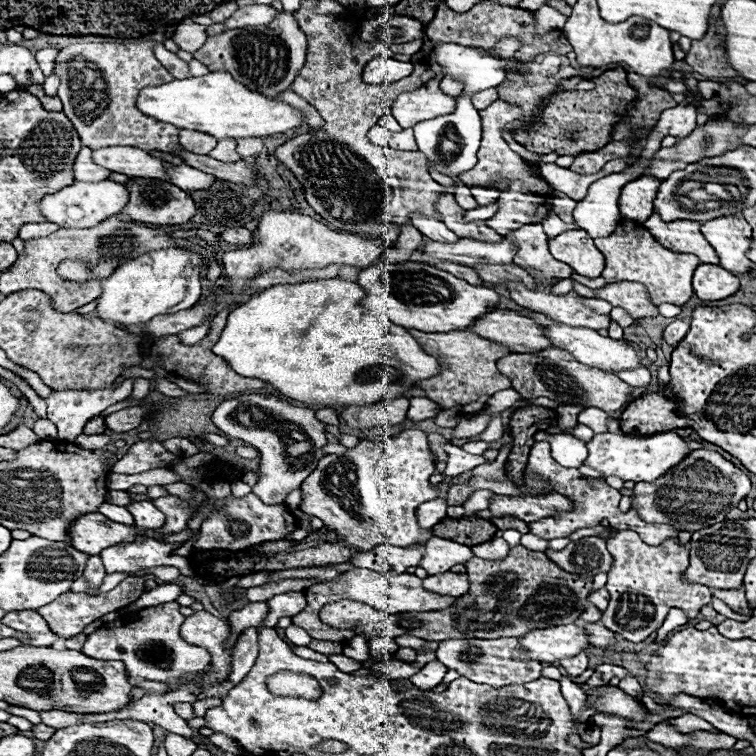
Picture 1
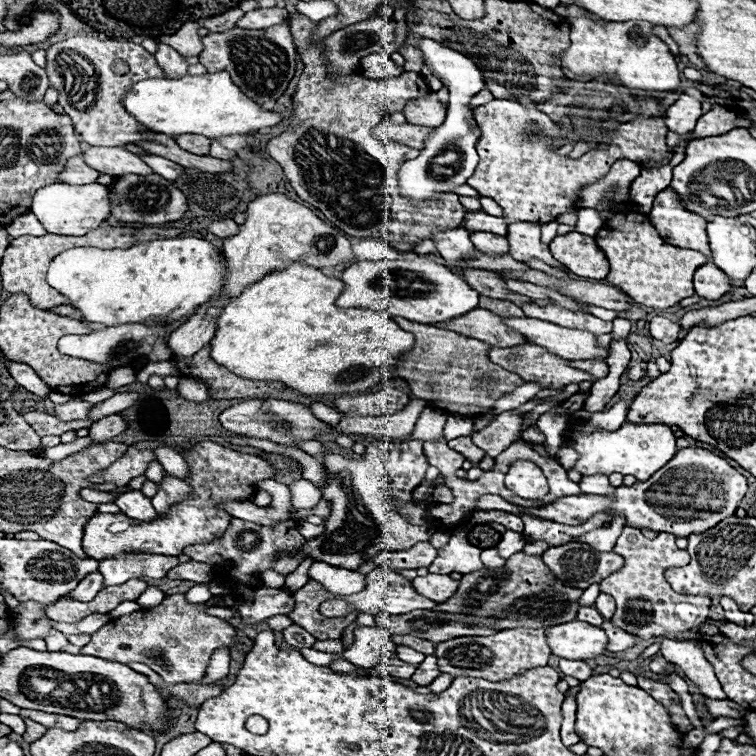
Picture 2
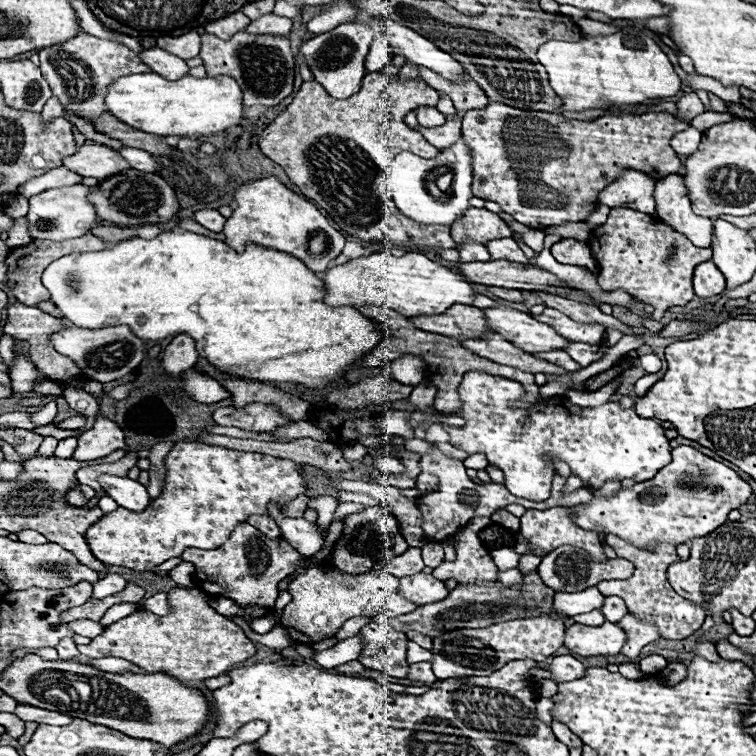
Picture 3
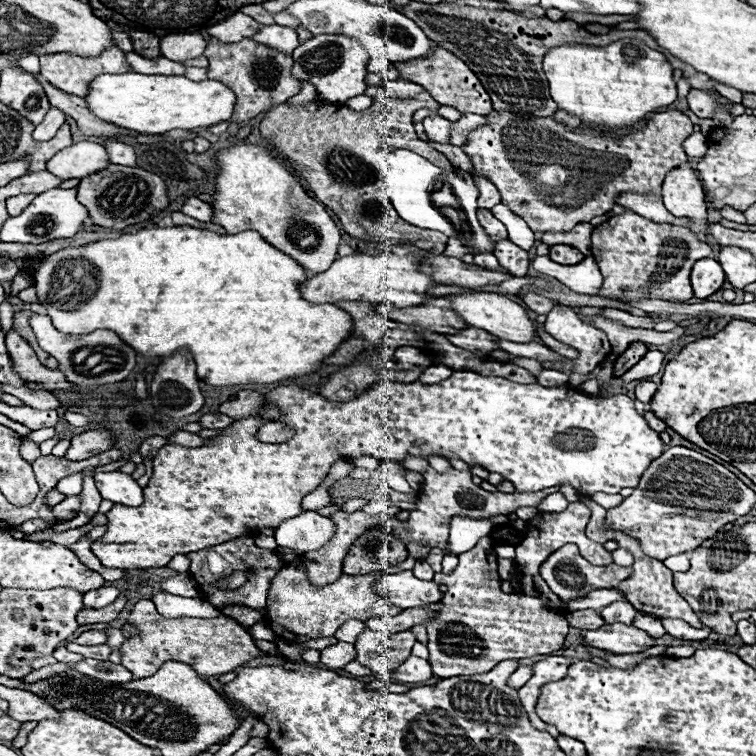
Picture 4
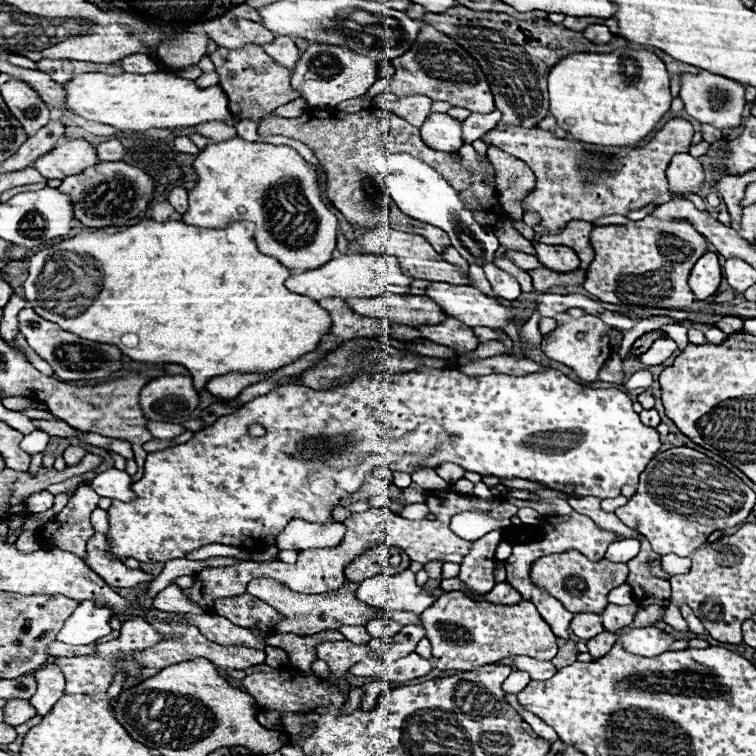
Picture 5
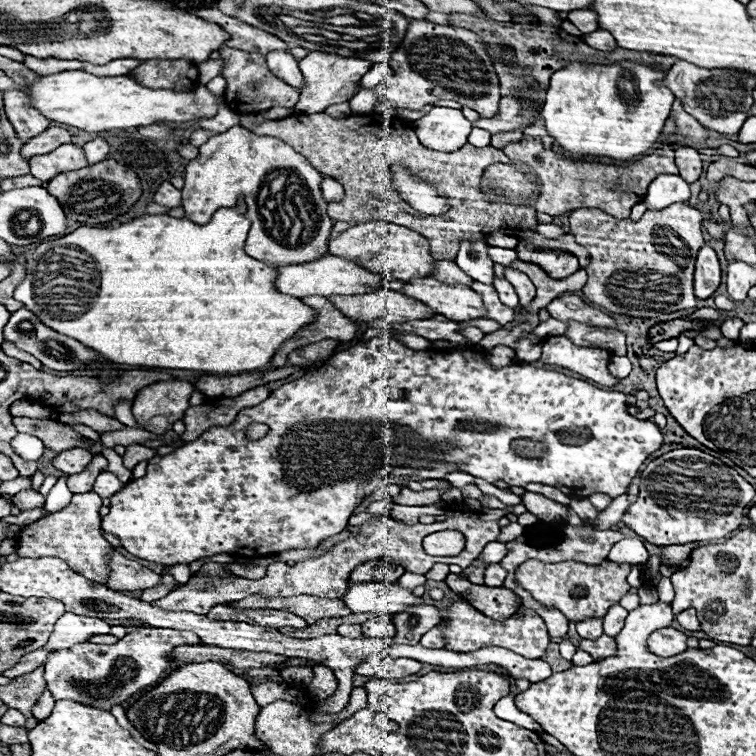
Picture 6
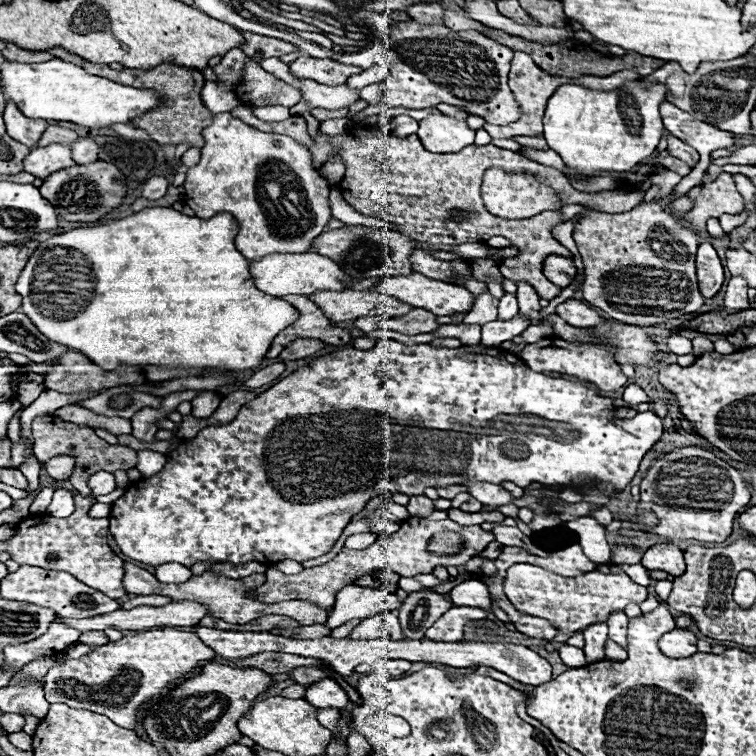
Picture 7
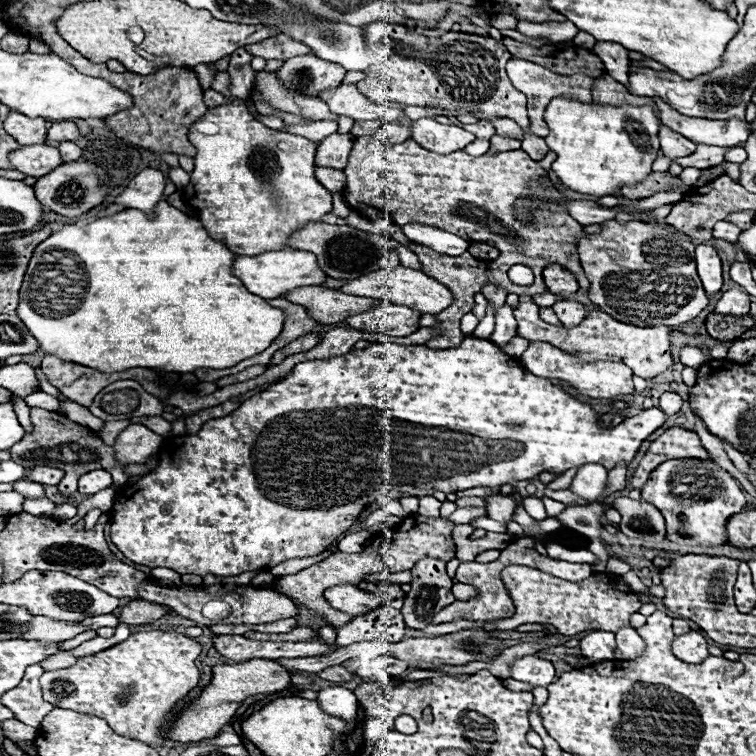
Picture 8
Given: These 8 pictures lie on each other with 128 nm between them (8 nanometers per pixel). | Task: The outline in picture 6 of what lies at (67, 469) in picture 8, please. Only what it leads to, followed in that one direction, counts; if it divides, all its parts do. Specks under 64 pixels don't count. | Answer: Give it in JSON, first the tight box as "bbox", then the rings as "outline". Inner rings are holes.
{"bbox":[14,418,156,494],"outline":[[[14,418],[14,424],[18,432],[32,434],[44,442],[44,446],[52,452],[68,450],[68,448],[84,448],[90,450],[90,444],[86,444],[84,436],[76,430],[72,430],[66,424],[60,424],[56,420],[36,420],[36,418]],[[138,444],[126,446],[126,452],[124,452],[124,456],[122,456],[122,458],[124,458],[124,466],[132,470],[138,462],[150,460],[154,454],[156,454],[154,448],[146,448],[146,446],[138,446]],[[94,454],[92,456],[92,462],[78,474],[72,474],[70,476],[70,490],[74,494],[82,494],[82,492],[90,492],[92,490],[92,484],[94,484],[94,478],[108,466],[108,460],[102,456],[102,454]]]}

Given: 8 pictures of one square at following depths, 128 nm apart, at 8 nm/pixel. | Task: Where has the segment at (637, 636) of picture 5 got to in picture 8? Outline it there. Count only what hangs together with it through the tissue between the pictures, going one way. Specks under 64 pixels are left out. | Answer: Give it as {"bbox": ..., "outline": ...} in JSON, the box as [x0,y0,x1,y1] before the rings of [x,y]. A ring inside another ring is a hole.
{"bbox":[672,632,710,664],"outline":[[[688,632],[688,634],[674,638],[672,652],[676,658],[690,662],[690,664],[698,664],[710,656],[708,642],[700,632]]]}

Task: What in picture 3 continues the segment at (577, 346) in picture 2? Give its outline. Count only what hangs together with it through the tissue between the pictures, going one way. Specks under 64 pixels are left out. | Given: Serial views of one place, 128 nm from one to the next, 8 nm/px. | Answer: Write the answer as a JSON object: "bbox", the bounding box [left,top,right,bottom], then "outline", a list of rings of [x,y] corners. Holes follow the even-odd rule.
{"bbox":[484,302,568,352],"outline":[[[496,302],[494,308],[484,308],[486,324],[492,332],[500,334],[502,338],[510,340],[514,346],[526,352],[548,352],[548,350],[562,350],[568,340],[560,338],[554,328],[538,322],[526,312],[514,310]]]}

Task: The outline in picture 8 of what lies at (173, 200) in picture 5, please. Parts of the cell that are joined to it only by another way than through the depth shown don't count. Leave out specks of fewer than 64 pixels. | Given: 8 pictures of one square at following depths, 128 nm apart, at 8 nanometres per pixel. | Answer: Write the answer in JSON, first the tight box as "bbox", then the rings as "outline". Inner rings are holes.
{"bbox":[114,168,166,214],"outline":[[[146,168],[132,178],[132,182],[124,188],[122,194],[114,198],[114,202],[126,208],[142,210],[144,214],[152,214],[156,204],[164,198],[164,188],[166,188],[164,174],[160,170]]]}

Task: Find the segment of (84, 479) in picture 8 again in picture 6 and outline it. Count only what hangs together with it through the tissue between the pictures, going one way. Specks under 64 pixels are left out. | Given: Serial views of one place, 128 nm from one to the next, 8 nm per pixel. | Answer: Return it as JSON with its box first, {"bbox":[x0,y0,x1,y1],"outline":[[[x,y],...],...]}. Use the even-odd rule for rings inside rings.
{"bbox":[94,472,124,498],"outline":[[[102,472],[102,474],[96,478],[96,482],[94,482],[94,492],[96,492],[98,496],[102,496],[102,498],[110,498],[110,496],[114,496],[122,486],[124,486],[124,484],[122,484],[114,474]]]}

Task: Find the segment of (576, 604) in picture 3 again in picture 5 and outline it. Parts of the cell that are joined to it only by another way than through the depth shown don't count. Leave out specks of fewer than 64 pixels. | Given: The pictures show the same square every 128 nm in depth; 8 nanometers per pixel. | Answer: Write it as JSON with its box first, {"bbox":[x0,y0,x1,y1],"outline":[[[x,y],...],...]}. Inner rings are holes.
{"bbox":[608,584,638,606],"outline":[[[622,584],[622,586],[618,586],[618,588],[614,588],[610,594],[608,594],[608,600],[610,600],[610,604],[634,604],[634,606],[638,606],[638,602],[632,598],[632,590],[630,590],[630,586],[628,584]]]}

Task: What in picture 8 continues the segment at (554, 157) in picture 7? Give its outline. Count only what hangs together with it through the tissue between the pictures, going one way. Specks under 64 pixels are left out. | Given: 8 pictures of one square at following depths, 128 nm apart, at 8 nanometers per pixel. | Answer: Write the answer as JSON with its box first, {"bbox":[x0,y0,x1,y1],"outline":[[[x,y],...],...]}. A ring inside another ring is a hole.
{"bbox":[356,22,548,160],"outline":[[[388,22],[370,24],[364,28],[364,42],[368,50],[378,54],[372,66],[364,70],[366,78],[356,84],[358,92],[378,104],[402,104],[420,108],[440,108],[452,116],[474,114],[476,118],[512,118],[524,130],[526,154],[534,160],[542,160],[548,152],[544,138],[530,132],[530,120],[526,112],[526,96],[518,92],[508,76],[506,62],[512,54],[504,44],[490,36],[476,36],[466,32],[448,32],[442,38],[424,38],[410,34],[404,26]]]}

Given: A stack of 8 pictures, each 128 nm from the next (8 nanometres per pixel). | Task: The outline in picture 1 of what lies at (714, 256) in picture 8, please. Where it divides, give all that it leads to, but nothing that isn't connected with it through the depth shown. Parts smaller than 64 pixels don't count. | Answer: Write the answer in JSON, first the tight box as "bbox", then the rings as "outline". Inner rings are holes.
{"bbox":[694,264,740,300],"outline":[[[700,264],[694,272],[694,292],[700,300],[722,300],[736,294],[740,280],[716,264]]]}

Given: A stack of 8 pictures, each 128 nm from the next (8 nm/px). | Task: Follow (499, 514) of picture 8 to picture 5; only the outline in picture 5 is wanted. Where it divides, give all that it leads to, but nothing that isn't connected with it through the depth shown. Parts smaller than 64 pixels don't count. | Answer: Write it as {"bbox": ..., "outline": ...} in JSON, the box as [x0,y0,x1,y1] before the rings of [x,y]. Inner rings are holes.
{"bbox":[436,462,466,482],"outline":[[[446,462],[446,464],[438,466],[436,472],[438,472],[438,476],[442,476],[446,482],[456,482],[456,480],[464,478],[464,472],[466,472],[466,470],[462,470],[460,466],[454,466],[454,464]]]}

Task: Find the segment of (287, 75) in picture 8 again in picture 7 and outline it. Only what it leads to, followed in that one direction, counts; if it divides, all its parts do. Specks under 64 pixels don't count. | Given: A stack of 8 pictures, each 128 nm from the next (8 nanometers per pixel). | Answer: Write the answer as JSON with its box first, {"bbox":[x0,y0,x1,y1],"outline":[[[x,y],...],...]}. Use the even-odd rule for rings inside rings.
{"bbox":[290,56,360,86],"outline":[[[300,56],[290,64],[290,72],[300,78],[300,80],[316,80],[318,84],[326,86],[336,86],[336,84],[346,84],[346,80],[360,72],[358,66],[348,66],[334,62],[330,58],[310,58],[310,56]]]}

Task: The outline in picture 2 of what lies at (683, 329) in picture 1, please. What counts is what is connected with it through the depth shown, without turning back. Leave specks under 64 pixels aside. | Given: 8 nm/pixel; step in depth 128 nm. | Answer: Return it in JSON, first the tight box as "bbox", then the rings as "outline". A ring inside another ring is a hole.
{"bbox":[650,316,682,344],"outline":[[[654,316],[654,318],[650,320],[650,334],[652,334],[652,338],[656,338],[656,340],[662,340],[662,342],[670,344],[670,342],[682,338],[680,332],[682,332],[682,330],[680,330],[680,324],[678,324],[678,322],[672,322],[672,320],[664,318],[664,316]]]}

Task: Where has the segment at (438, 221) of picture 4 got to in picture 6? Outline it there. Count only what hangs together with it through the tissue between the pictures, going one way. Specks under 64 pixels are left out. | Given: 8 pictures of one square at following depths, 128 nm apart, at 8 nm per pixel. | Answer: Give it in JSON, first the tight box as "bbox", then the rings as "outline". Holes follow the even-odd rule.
{"bbox":[392,164,494,286],"outline":[[[400,164],[392,166],[392,178],[394,178],[394,186],[400,190],[402,198],[410,206],[414,206],[418,212],[422,212],[422,214],[442,214],[450,208],[446,204],[446,200],[442,196],[438,196],[438,192],[432,186],[414,180]],[[486,238],[482,240],[464,240],[456,256],[456,264],[472,276],[476,282],[492,286],[494,282],[494,262],[486,254]]]}

